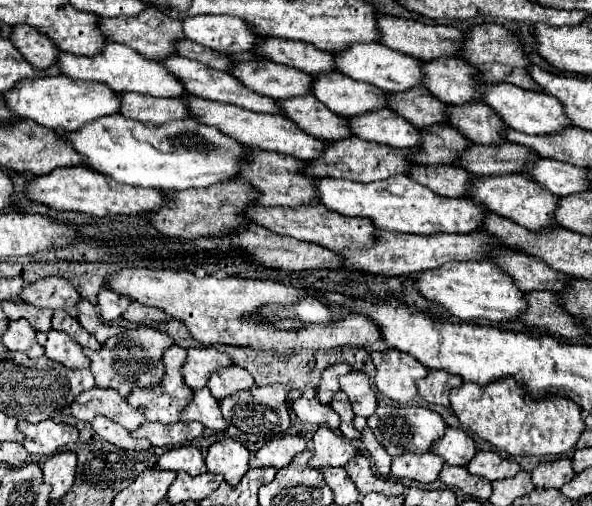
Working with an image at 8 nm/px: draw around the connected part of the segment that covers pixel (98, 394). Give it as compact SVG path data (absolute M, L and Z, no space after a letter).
M92 388L92 390L76 396L70 408L72 408L72 416L82 422L90 422L98 414L102 414L102 416L114 420L116 424L124 426L130 432L136 430L146 420L144 414L140 414L140 410L132 408L130 404L126 404L126 400L120 398L120 394L116 394L116 390Z

